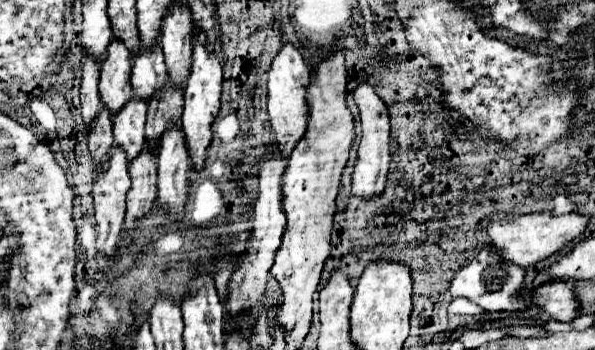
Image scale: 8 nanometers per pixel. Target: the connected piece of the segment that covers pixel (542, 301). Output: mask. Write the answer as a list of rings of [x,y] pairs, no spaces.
[[[561,280],[545,282],[533,288],[531,300],[533,300],[533,306],[547,312],[547,316],[557,322],[569,322],[571,318],[575,318],[579,310],[579,302],[575,300],[571,286]]]

